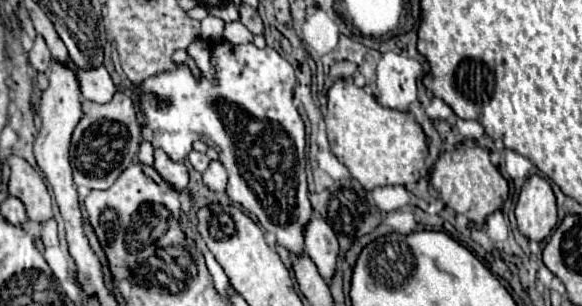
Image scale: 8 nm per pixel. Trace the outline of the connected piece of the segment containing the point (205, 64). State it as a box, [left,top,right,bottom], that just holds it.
[188,39,216,85]

